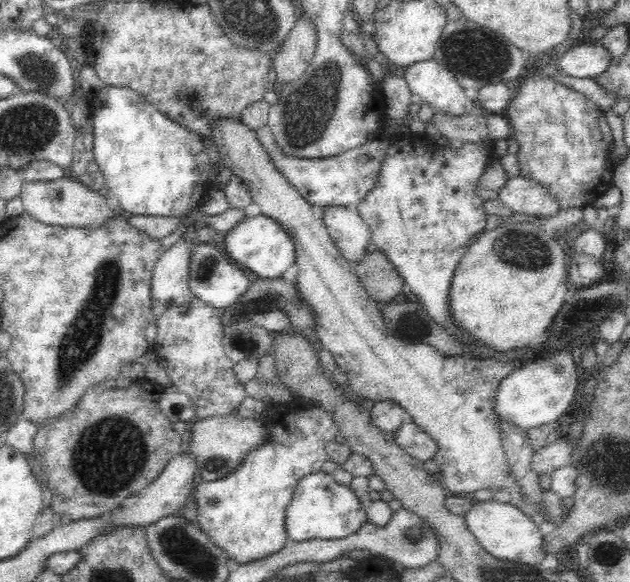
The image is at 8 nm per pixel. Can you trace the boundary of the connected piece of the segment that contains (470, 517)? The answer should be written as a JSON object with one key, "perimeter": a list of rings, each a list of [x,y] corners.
{"perimeter":[[[497,501],[477,502],[463,515],[469,532],[475,536],[484,551],[496,559],[538,565],[546,556],[543,535],[537,522],[517,507]]]}

